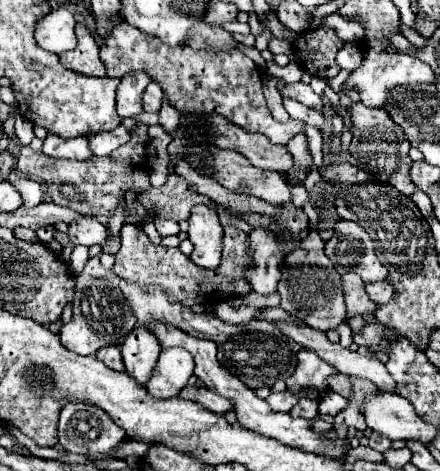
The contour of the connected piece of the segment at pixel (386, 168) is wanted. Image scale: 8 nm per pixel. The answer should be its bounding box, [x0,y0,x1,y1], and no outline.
[349,101,415,195]

